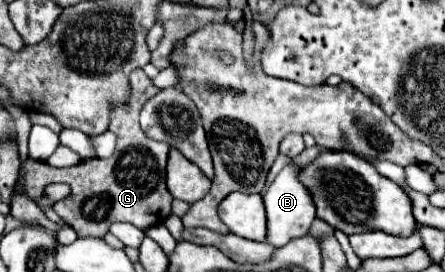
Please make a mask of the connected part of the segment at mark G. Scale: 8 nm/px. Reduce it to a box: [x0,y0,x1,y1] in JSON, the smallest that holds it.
[23,68,173,238]

